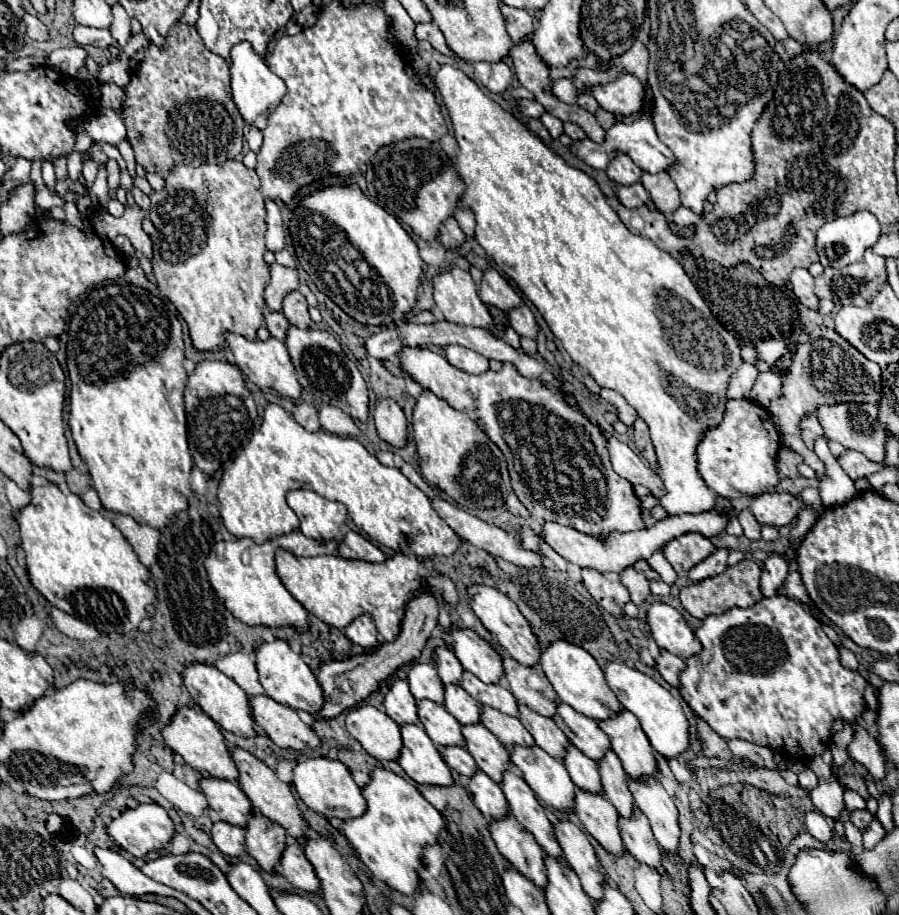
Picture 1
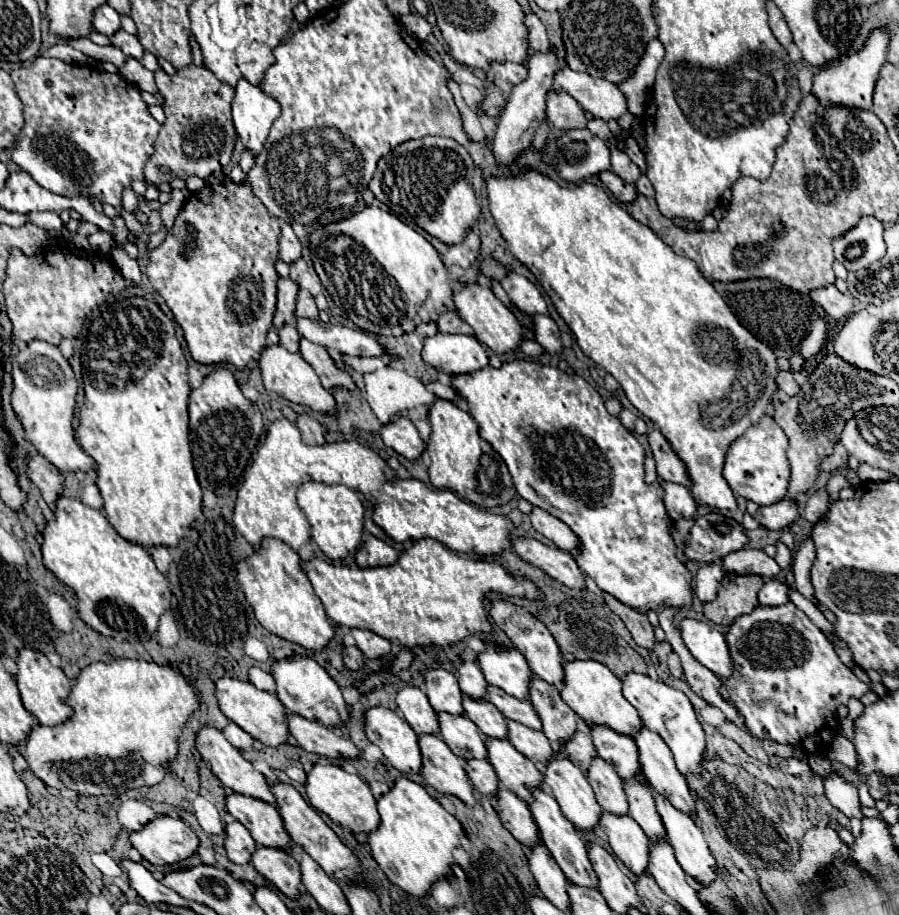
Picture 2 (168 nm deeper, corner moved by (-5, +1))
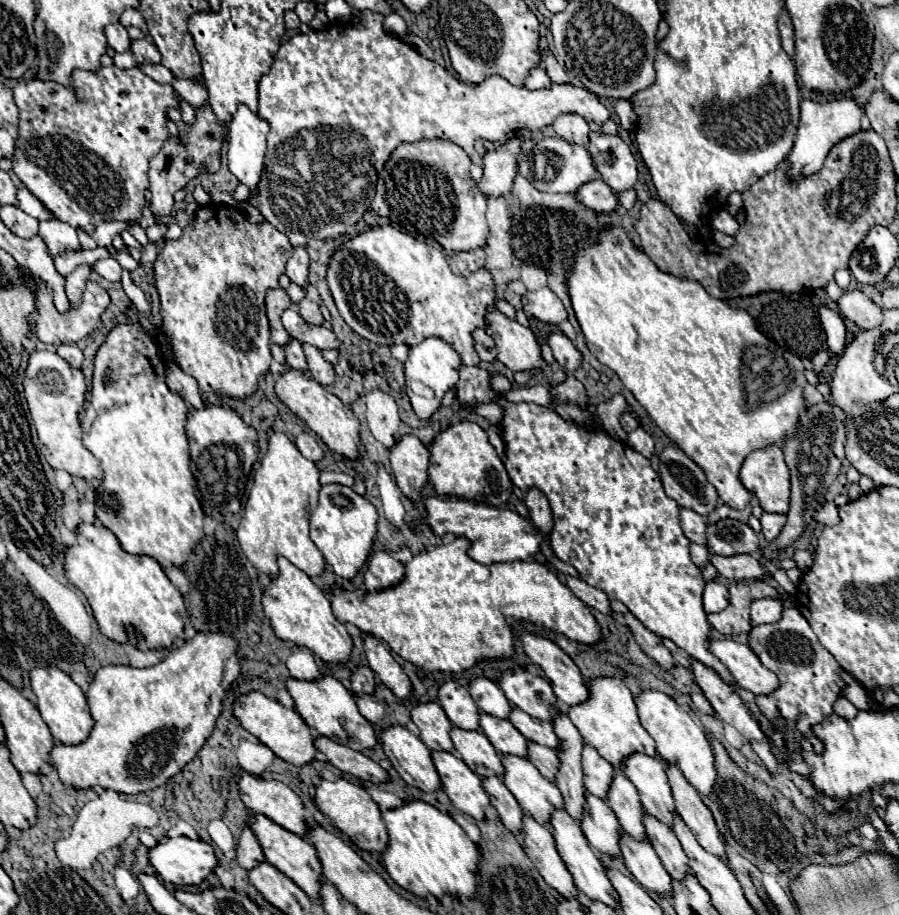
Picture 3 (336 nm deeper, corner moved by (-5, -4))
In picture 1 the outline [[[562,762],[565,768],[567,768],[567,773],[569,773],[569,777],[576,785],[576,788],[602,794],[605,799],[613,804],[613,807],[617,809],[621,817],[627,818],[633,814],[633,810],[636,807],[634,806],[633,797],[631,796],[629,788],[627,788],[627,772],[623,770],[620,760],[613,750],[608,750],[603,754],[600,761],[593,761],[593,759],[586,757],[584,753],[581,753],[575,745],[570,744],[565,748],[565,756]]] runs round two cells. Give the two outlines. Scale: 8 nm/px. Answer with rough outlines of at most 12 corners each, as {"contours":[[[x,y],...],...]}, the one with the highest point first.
{"contours":[[[575,745],[562,762],[576,788],[602,794],[596,761]],[[613,750],[596,762],[603,797],[619,816],[636,807],[627,772]]]}

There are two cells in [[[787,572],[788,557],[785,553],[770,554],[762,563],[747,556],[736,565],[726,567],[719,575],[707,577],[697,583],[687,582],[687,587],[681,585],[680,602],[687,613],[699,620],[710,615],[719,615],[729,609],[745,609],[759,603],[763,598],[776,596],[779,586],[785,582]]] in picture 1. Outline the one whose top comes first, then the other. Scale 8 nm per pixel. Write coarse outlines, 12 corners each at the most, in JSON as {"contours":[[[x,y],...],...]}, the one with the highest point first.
{"contours":[[[770,554],[761,563],[761,591],[774,597],[785,582],[788,557]],[[747,556],[719,575],[681,585],[699,620],[764,598],[761,563]]]}

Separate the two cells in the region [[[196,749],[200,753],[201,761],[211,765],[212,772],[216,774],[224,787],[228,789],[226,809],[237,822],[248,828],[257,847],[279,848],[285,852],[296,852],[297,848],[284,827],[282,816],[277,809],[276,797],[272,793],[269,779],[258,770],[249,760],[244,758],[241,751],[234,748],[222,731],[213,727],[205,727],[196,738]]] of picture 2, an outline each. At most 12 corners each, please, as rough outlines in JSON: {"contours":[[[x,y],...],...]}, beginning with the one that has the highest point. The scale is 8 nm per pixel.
{"contours":[[[222,731],[196,738],[201,761],[228,792],[277,807],[269,779]],[[228,792],[226,809],[257,847],[296,852],[277,807]]]}

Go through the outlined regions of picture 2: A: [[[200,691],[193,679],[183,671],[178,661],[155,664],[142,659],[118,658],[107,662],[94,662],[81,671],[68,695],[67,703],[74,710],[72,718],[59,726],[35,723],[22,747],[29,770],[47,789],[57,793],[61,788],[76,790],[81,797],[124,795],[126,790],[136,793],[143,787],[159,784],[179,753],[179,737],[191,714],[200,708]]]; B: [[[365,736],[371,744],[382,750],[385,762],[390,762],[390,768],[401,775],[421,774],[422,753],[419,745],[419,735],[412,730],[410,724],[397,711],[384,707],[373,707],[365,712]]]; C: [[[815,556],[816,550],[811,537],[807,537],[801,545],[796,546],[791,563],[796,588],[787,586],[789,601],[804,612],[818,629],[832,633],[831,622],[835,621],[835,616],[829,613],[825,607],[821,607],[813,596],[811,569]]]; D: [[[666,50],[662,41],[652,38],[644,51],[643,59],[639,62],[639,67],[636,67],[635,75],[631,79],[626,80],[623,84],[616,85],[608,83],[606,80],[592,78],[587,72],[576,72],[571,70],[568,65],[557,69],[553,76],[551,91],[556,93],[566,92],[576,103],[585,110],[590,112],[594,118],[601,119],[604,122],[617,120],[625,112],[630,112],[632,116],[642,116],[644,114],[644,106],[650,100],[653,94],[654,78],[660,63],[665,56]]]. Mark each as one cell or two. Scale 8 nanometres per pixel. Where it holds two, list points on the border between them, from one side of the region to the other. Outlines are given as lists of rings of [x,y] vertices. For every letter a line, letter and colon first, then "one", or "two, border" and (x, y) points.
A: one
B: one
C: two, border (795, 589), (807, 597), (830, 622)
D: two, border (619, 85), (618, 89), (625, 97), (627, 111)

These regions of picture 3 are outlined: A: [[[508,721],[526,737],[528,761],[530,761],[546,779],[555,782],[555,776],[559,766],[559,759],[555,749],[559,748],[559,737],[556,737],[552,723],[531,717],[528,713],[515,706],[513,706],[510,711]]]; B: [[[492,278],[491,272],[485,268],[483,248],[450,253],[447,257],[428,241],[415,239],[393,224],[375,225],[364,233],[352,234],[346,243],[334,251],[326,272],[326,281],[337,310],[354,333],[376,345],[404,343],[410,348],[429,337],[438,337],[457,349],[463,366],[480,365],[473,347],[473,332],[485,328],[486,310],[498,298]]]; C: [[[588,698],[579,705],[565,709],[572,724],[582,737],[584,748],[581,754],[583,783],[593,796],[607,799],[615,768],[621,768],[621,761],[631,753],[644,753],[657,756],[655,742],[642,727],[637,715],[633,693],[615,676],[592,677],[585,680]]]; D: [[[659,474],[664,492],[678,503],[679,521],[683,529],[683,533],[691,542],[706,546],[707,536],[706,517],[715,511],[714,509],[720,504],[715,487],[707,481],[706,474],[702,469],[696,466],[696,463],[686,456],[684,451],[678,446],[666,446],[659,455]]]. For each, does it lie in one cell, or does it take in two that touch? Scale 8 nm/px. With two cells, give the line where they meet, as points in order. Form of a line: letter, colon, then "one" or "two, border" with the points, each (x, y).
A: two, border (527, 740), (534, 740), (554, 749)
B: two, border (447, 257), (446, 261), (449, 268), (456, 274), (466, 275), (482, 267), (484, 268)
C: two, border (584, 744), (590, 744), (614, 768)
D: two, border (679, 507), (689, 507), (705, 517)

